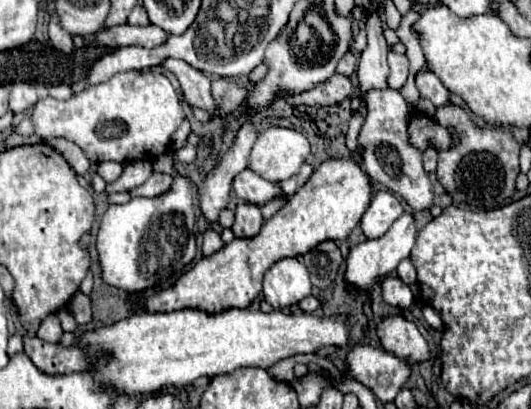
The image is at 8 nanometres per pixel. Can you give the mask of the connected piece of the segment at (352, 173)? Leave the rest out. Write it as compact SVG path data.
M361 159L323 161L311 179L279 209L279 213L263 223L259 235L253 239L233 239L211 257L203 257L183 273L173 287L149 297L147 311L201 309L207 313L219 313L229 307L249 307L261 293L263 275L273 263L285 257L303 255L327 239L347 239L367 211L373 193L373 183L361 167Z

